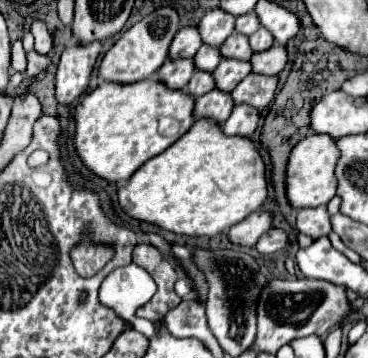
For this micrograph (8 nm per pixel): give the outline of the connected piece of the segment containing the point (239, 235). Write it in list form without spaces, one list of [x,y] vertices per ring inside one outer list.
[[[264,210],[252,212],[250,216],[246,216],[246,220],[234,224],[226,236],[232,244],[236,246],[254,246],[258,242],[258,238],[268,232],[272,228],[272,216]]]

